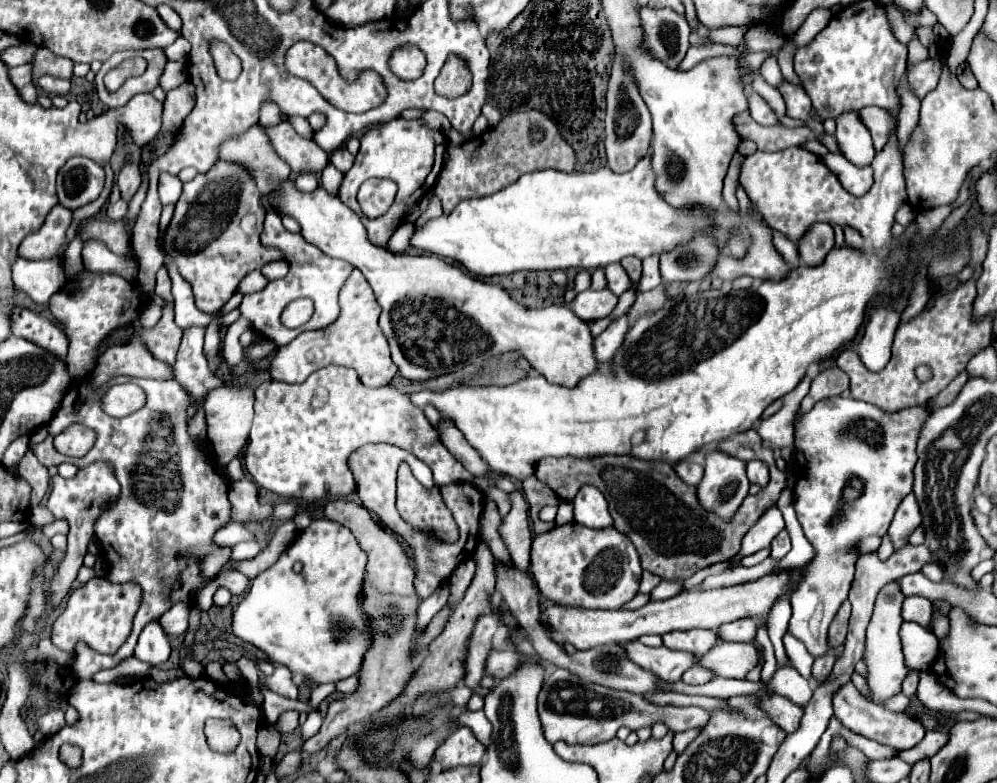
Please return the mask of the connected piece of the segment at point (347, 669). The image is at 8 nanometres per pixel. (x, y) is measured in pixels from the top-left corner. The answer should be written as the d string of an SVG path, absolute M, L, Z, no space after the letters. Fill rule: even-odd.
M316 518L306 530L298 530L296 540L280 554L276 564L272 564L252 580L252 586L232 614L232 634L244 642L254 644L274 662L288 666L296 684L302 684L304 680L310 680L314 684L338 682L352 674L358 674L364 656L372 646L372 638L368 636L372 622L362 608L364 572L366 552L358 546L352 532L338 522ZM294 562L304 564L300 574L292 572Z

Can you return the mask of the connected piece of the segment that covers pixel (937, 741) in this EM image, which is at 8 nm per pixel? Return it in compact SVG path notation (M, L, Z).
M938 730L926 732L926 736L922 738L922 742L918 742L918 744L916 744L914 748L910 748L910 750L898 752L898 758L904 760L904 762L908 762L908 764L918 762L920 758L926 758L926 756L930 758L930 756L934 756L946 742L948 742L948 734L946 734L946 732L938 732Z

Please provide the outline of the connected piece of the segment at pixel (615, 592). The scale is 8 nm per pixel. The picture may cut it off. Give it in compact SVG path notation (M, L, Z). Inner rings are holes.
M570 522L532 540L530 574L540 594L554 604L616 610L638 594L642 568L636 548L616 528L600 532Z

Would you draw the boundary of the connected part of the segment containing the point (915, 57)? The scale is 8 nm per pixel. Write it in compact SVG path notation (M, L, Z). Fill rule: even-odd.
M912 40L910 44L908 44L908 62L920 62L920 60L926 60L930 54L928 54L928 48L926 46L922 46L920 44L920 40Z

